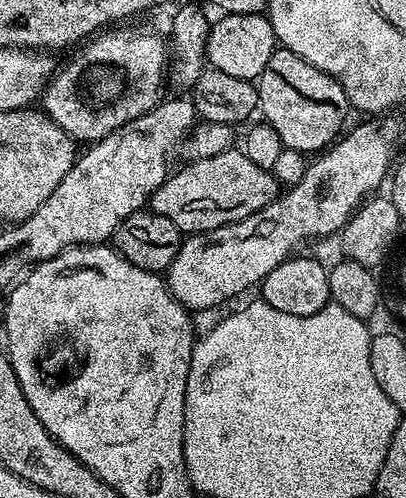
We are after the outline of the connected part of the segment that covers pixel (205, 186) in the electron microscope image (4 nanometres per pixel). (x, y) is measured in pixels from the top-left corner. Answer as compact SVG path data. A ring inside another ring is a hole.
M229 150L211 156L199 155L175 176L174 173L167 175L153 194L152 208L171 220L182 233L197 234L248 218L277 200L279 195L279 181L269 167L258 165L242 150Z

